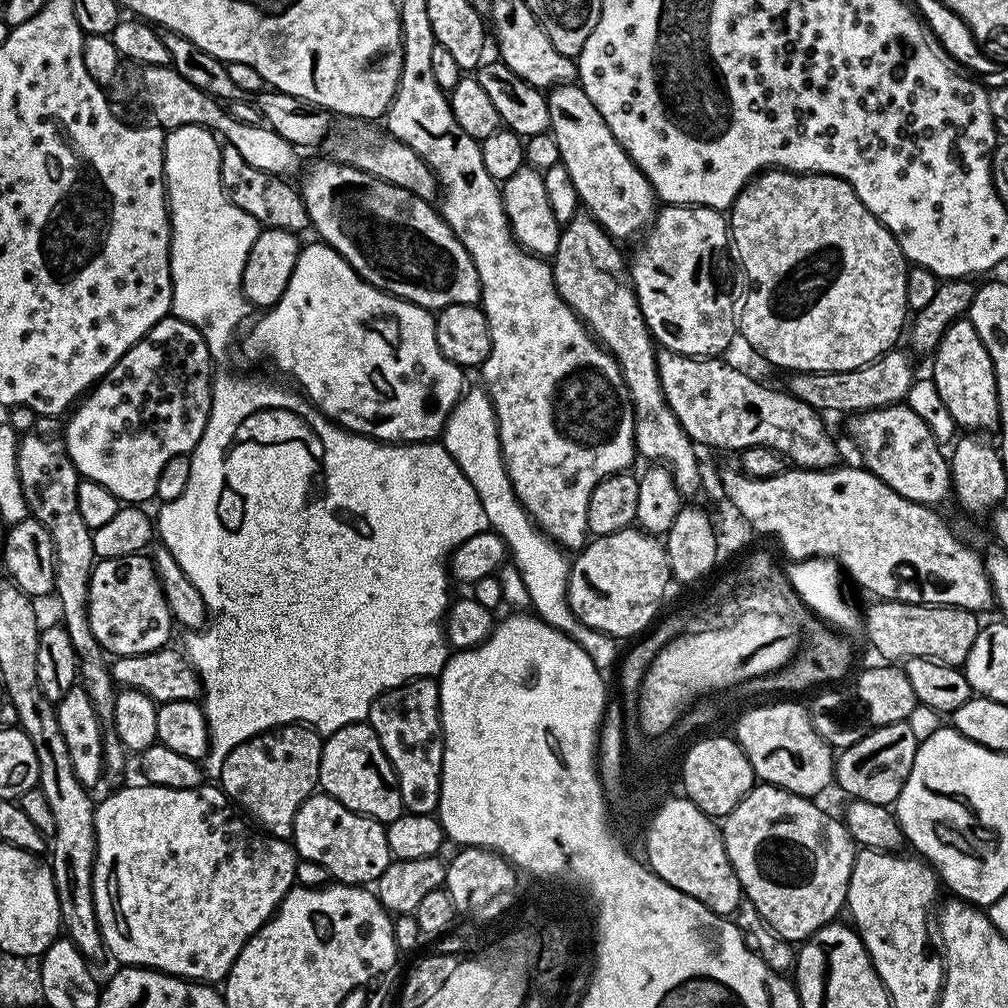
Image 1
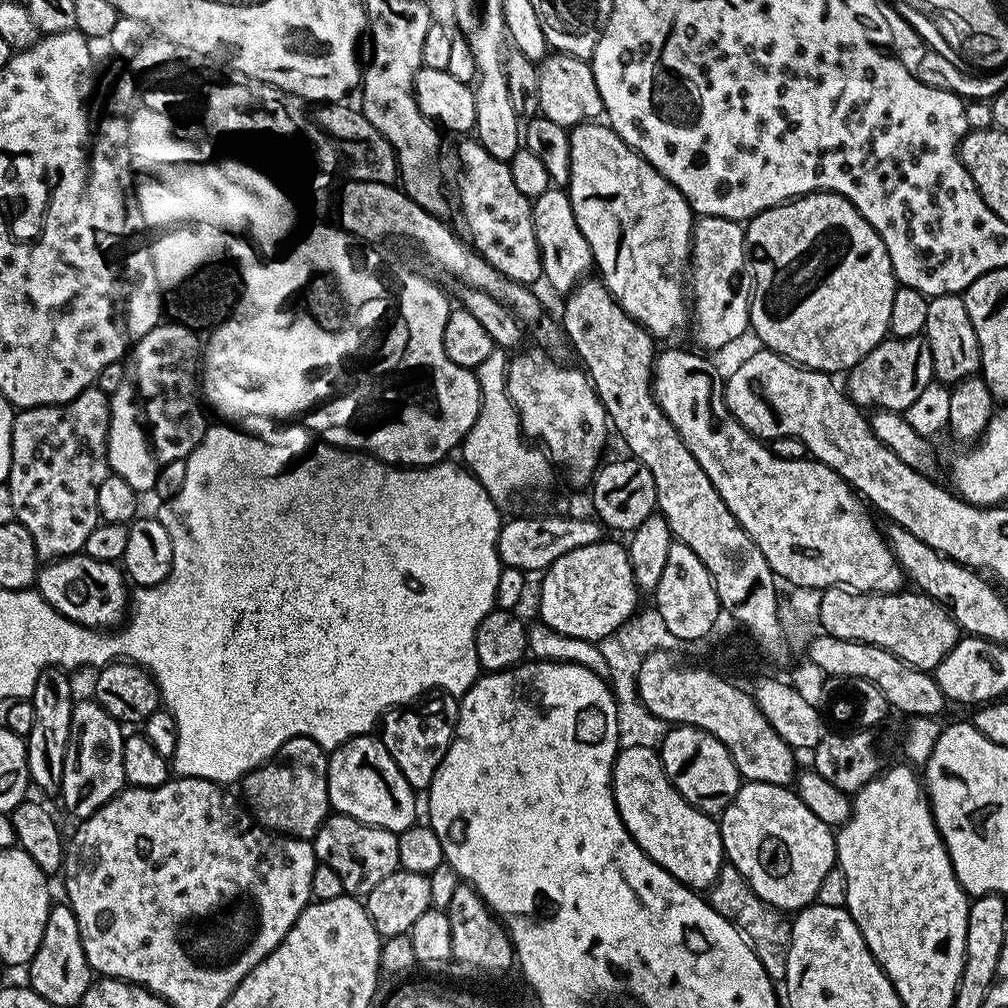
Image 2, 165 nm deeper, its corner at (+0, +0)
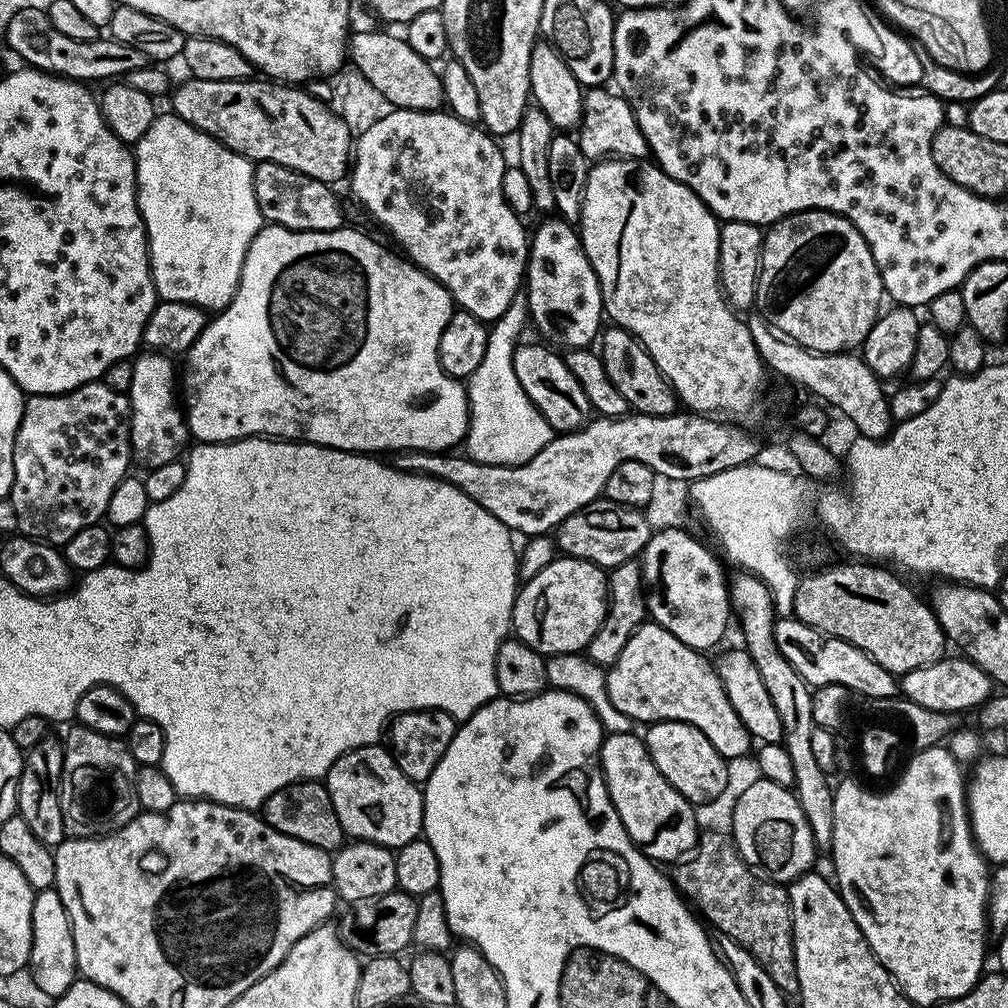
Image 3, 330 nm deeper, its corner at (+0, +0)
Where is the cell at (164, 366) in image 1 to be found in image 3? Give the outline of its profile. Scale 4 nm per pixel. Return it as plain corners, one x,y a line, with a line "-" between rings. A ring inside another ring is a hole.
148,350
143,354
135,357
132,385
126,388
126,395
132,407
130,417
132,455
137,465
144,464
145,469
150,469
166,466
166,462
171,460
181,459
182,453
189,447
190,433
186,413
178,399
177,365
175,368
168,361
171,359
163,352

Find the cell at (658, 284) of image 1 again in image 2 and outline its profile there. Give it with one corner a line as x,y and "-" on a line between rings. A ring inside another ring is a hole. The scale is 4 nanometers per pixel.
700,216
692,226
690,332
704,348
724,348
750,328
750,276
744,248
745,225
721,216

